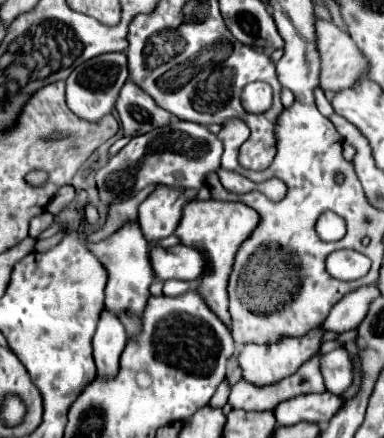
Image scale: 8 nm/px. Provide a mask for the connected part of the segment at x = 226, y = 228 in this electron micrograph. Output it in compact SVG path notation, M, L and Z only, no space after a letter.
M190 201L184 205L182 211L182 221L176 229L176 235L180 237L180 241L188 247L198 249L202 255L206 255L208 265L210 265L210 273L206 279L202 279L204 289L200 289L204 301L208 303L208 307L230 327L230 315L226 315L226 305L228 305L228 293L226 293L226 285L234 267L234 257L238 253L238 249L242 247L242 243L252 235L252 231L258 227L258 213L244 205L244 203L230 203L230 201Z

